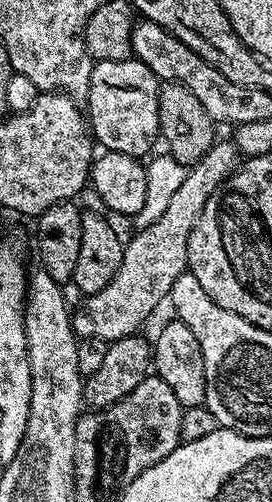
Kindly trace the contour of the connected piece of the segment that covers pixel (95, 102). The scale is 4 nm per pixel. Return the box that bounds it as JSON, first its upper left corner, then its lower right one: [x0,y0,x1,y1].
[84,60,159,157]

